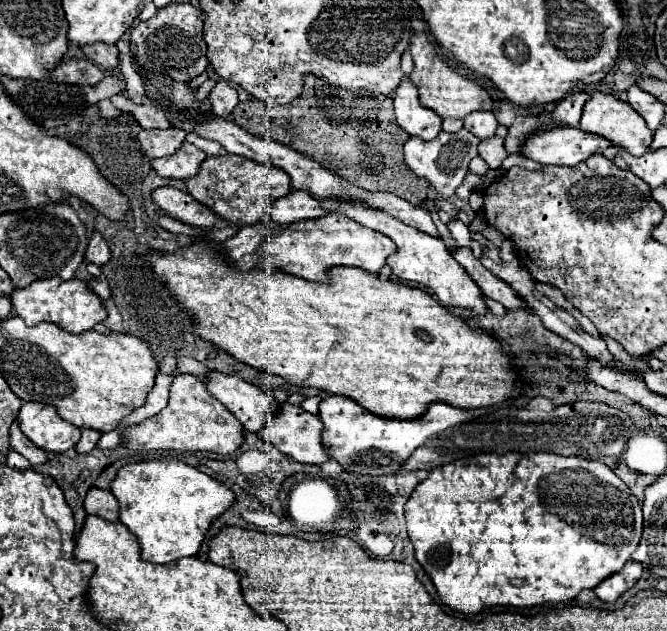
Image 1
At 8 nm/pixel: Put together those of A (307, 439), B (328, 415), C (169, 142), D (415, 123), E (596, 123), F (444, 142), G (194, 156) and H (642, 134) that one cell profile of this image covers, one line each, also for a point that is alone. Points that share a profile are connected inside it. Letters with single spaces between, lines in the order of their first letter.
A
B
C
D
E H
F
G

